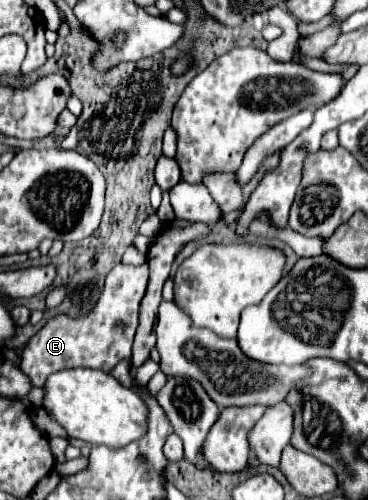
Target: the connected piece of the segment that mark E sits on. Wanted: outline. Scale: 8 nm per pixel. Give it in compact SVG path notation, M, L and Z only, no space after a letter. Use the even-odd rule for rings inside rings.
M116 265L112 267L112 271L106 275L104 281L104 289L98 297L98 305L94 305L94 309L82 317L52 317L46 321L46 325L34 335L30 337L30 341L24 345L22 349L22 371L32 379L34 387L42 387L46 383L46 377L50 377L50 373L58 373L62 369L74 369L74 367L90 367L90 369L100 369L110 373L114 369L114 365L120 359L130 359L132 355L132 339L138 327L138 317L140 317L140 303L142 297L146 295L146 285L148 285L150 273L148 273L148 265L140 265L140 267L132 267L132 265ZM116 323L122 323L122 327L116 327Z

